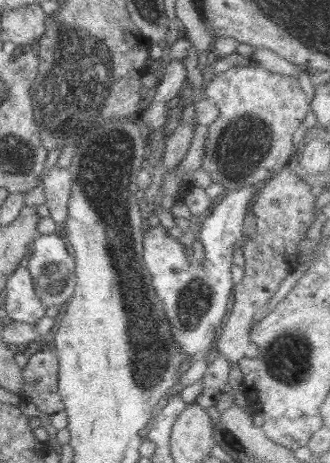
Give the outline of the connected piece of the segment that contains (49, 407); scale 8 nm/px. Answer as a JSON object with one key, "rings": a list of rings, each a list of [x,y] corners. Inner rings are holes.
{"rings":[[[37,351],[21,370],[24,384],[22,397],[29,397],[34,405],[48,415],[65,408],[58,389],[59,361],[55,352]]]}

